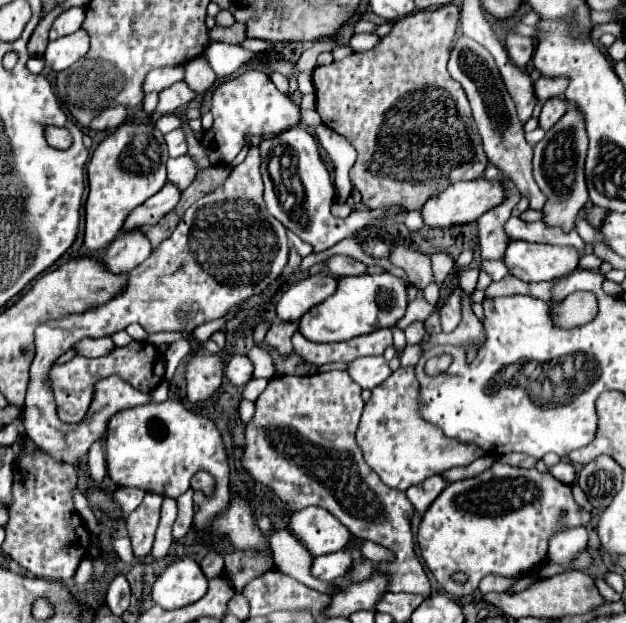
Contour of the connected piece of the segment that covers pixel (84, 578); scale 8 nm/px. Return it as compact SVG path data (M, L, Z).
M86 557L86 561L78 567L78 573L74 575L74 581L76 581L76 585L84 585L84 583L88 583L88 581L92 579L92 575L94 575L92 559L90 559L90 557Z

